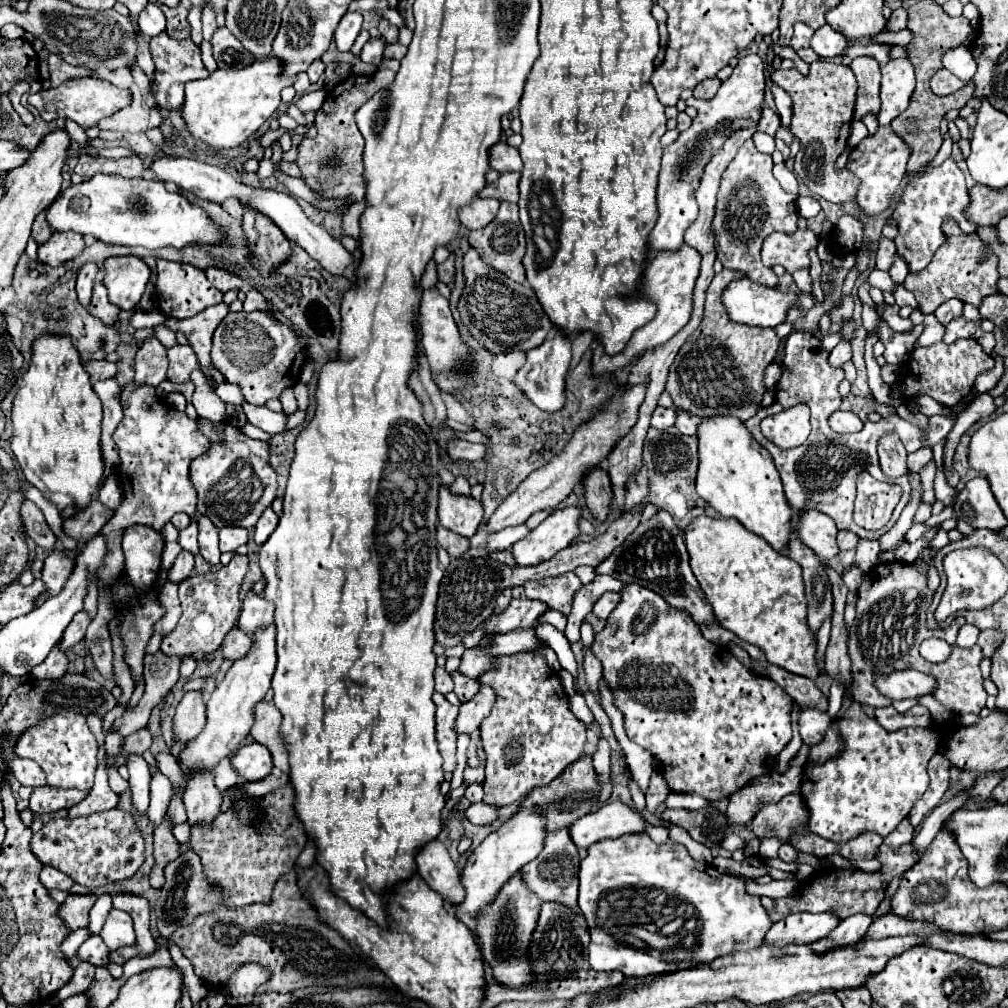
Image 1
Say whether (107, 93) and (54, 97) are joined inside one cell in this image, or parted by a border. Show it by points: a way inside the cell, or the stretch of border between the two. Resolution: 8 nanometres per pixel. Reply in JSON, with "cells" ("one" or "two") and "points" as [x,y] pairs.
{"cells":"one","points":[[81,93]]}

